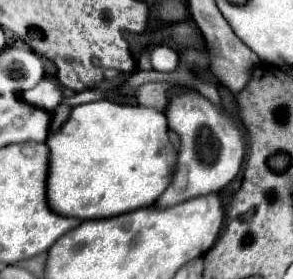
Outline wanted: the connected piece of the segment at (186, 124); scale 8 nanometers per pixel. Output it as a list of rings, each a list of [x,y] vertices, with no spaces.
[[[187,90],[171,98],[165,110],[165,116],[167,116],[169,130],[179,134],[181,138],[181,150],[179,150],[179,160],[177,160],[173,182],[163,192],[163,196],[159,196],[155,206],[167,208],[167,206],[185,202],[195,196],[219,192],[239,174],[247,144],[245,144],[243,130],[237,126],[237,122],[233,120],[229,112],[209,102],[199,92]]]

